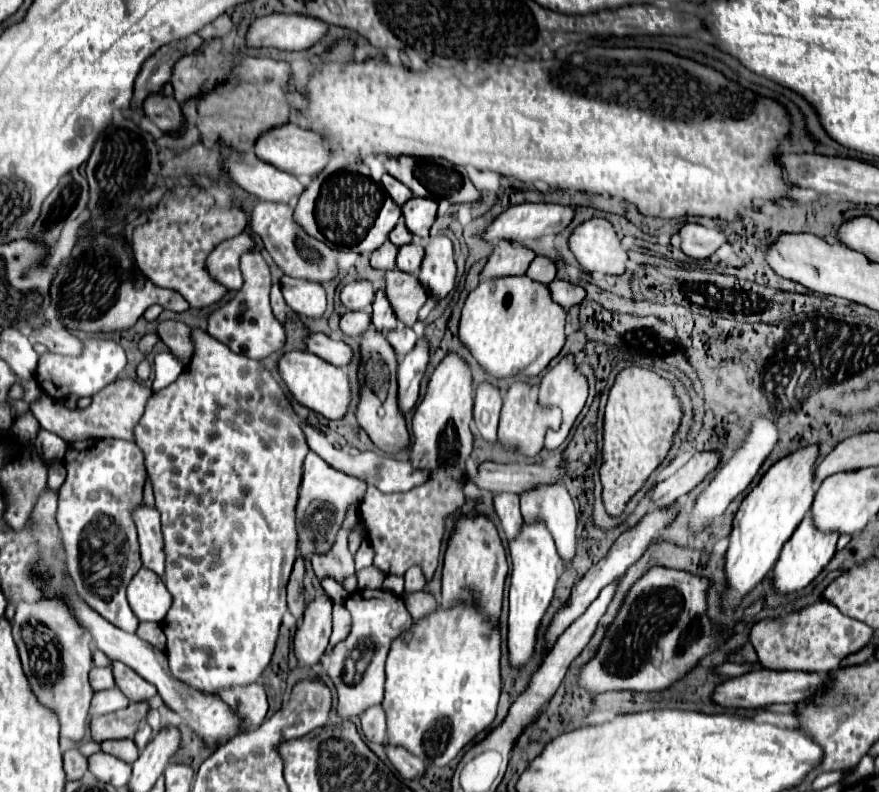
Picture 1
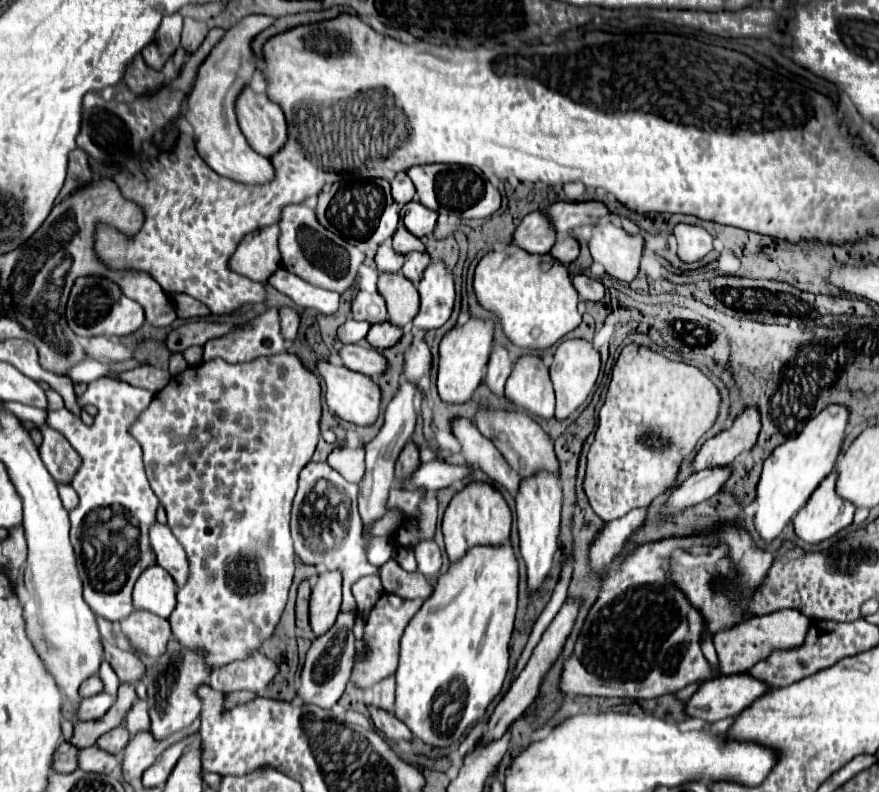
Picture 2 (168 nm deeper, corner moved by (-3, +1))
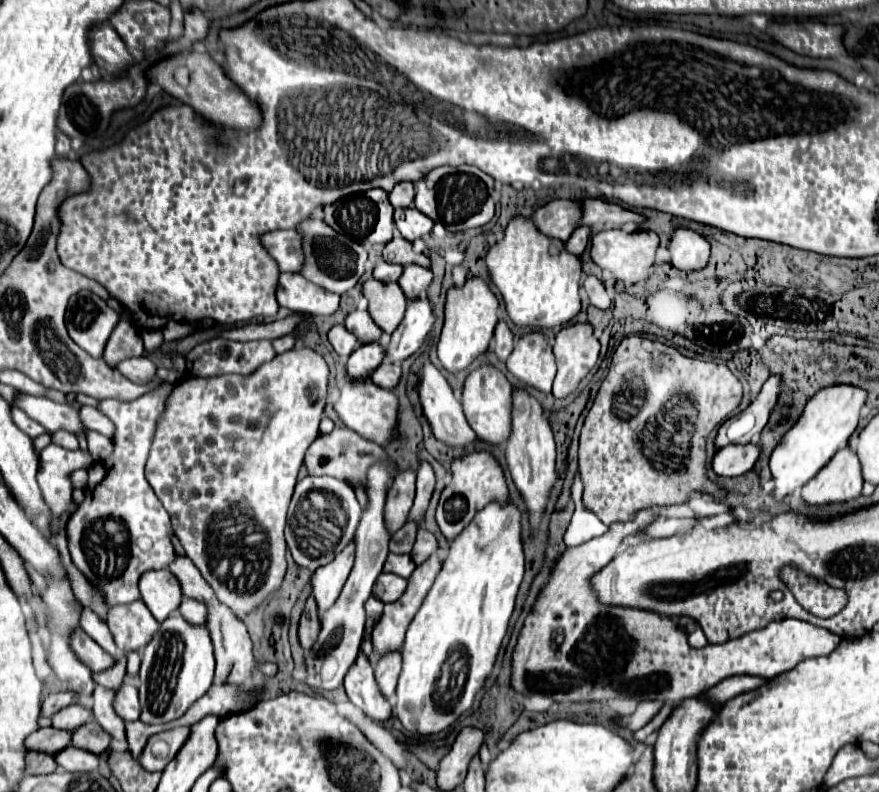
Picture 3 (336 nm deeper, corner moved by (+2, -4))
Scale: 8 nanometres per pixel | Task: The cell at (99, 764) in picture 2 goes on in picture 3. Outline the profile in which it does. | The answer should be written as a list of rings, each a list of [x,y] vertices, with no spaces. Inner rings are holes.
[[[69,746],[61,750],[59,754],[55,754],[55,760],[59,768],[67,772],[93,772],[99,768],[99,758],[77,746]]]

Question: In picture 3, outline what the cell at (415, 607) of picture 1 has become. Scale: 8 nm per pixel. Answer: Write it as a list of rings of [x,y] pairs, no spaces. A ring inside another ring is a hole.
[[[381,572],[379,578],[375,580],[373,596],[379,598],[381,602],[395,602],[403,596],[403,590],[407,590],[407,580],[405,578],[397,576],[397,574]]]

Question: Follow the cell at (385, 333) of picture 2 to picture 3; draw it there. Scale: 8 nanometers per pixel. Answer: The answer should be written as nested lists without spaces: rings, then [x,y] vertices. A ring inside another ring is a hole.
[[[369,342],[369,344],[361,344],[347,362],[347,370],[349,376],[353,380],[359,378],[367,378],[371,374],[371,370],[375,370],[385,358],[385,348],[381,346],[381,342]]]

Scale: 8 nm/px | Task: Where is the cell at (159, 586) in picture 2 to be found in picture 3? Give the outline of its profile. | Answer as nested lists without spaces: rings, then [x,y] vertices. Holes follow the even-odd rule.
[[[151,570],[145,572],[139,580],[141,600],[155,616],[157,622],[163,622],[179,604],[181,604],[181,586],[169,570]]]

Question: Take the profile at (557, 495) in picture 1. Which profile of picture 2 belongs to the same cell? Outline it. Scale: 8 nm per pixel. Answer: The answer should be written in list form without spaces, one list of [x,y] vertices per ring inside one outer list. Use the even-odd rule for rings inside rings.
[[[484,405],[476,411],[476,427],[484,437],[488,437],[500,453],[508,459],[512,469],[518,471],[520,477],[528,477],[530,473],[536,473],[540,469],[546,471],[558,471],[558,459],[554,455],[554,445],[550,437],[544,433],[544,429],[528,415],[520,411],[494,411]]]

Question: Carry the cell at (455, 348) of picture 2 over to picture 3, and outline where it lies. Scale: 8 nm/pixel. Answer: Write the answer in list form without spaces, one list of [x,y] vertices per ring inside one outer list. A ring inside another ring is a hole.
[[[481,278],[465,280],[463,288],[451,288],[445,304],[445,324],[437,344],[437,356],[447,372],[461,372],[471,366],[487,348],[497,326],[499,302]]]

